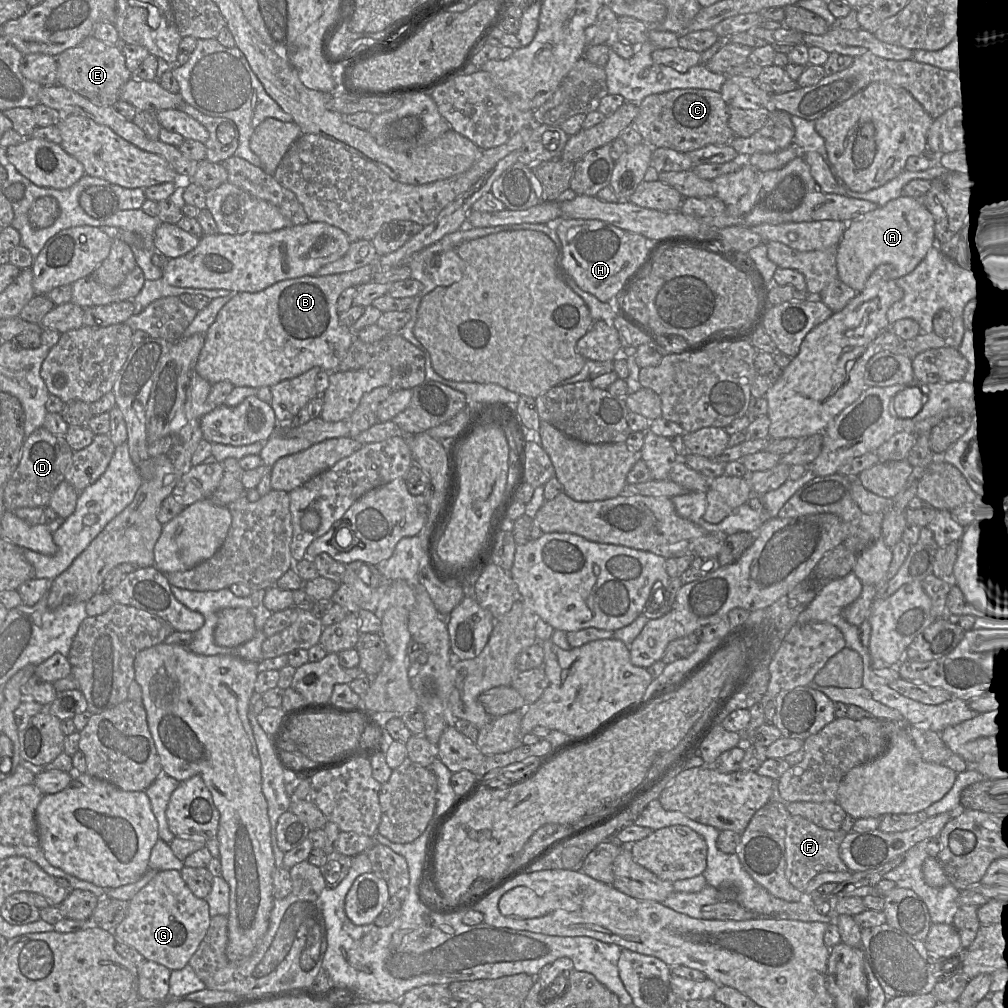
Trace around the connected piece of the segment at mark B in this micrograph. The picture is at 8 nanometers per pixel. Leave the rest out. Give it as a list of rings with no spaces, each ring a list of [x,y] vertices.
[[[376,262],[374,264],[368,264],[355,270],[339,274],[322,277],[303,276],[300,278],[279,281],[256,293],[238,292],[221,308],[221,310],[217,314],[215,321],[211,324],[211,326],[205,333],[204,345],[196,363],[196,372],[211,385],[221,381],[228,381],[232,383],[234,387],[246,386],[258,389],[264,386],[272,387],[273,385],[283,380],[297,377],[313,367],[320,367],[323,371],[326,371],[328,373],[337,370],[340,362],[347,354],[350,345],[355,339],[355,335],[352,334],[352,329],[342,326],[339,323],[339,313],[337,311],[338,297],[345,289],[349,287],[358,287],[362,284],[371,282],[373,280],[375,272]]]

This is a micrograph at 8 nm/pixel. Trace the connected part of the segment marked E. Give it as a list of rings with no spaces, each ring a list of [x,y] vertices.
[[[90,35],[77,46],[64,50],[54,56],[57,62],[57,84],[96,105],[112,107],[119,100],[123,86],[132,78],[132,73],[126,67],[121,46],[121,43],[111,45]]]

